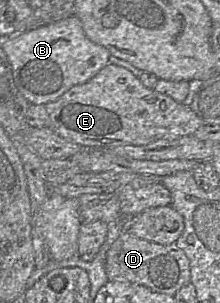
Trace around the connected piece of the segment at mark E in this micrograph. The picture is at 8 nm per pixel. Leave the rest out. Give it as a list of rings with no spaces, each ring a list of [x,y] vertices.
[[[110,63],[87,82],[71,87],[45,106],[49,128],[84,148],[145,145],[161,138],[193,135],[204,125],[190,107],[145,87],[131,71]]]

